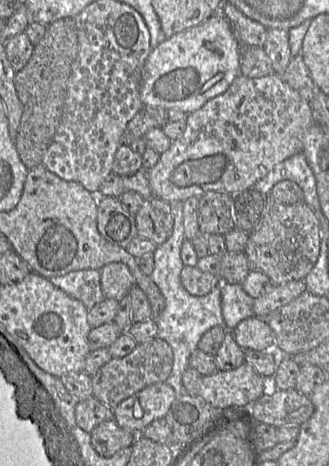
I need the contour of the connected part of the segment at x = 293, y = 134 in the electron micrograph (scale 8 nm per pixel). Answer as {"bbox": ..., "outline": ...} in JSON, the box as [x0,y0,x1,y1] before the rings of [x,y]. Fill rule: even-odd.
{"bbox":[146,74,313,203],"outline":[[[239,74],[224,93],[187,114],[183,134],[160,154],[153,168],[146,170],[153,197],[169,203],[183,203],[190,197],[200,197],[208,191],[234,195],[254,188],[275,165],[302,152],[305,134],[313,124],[307,102],[280,75],[250,78]]]}

